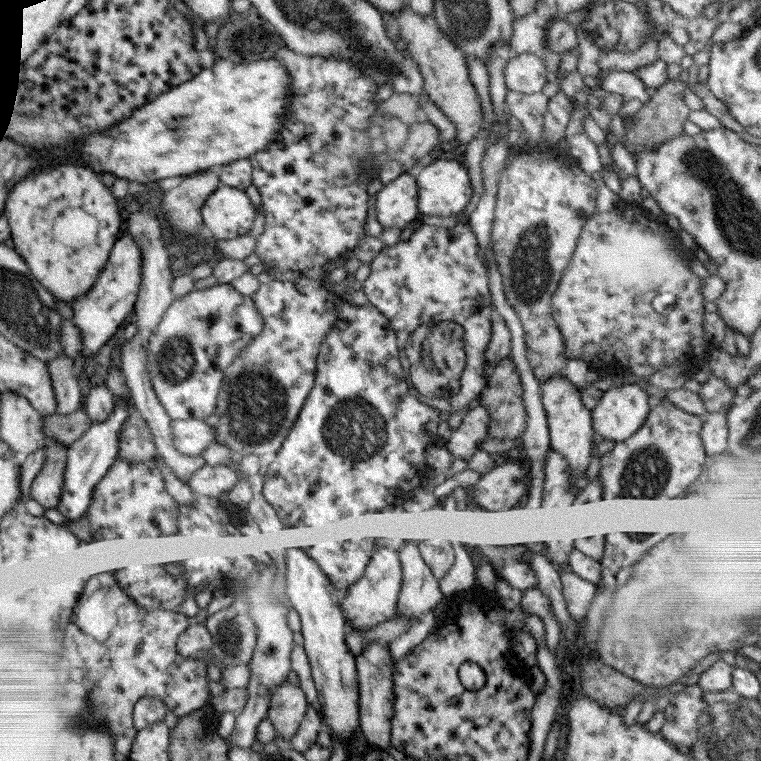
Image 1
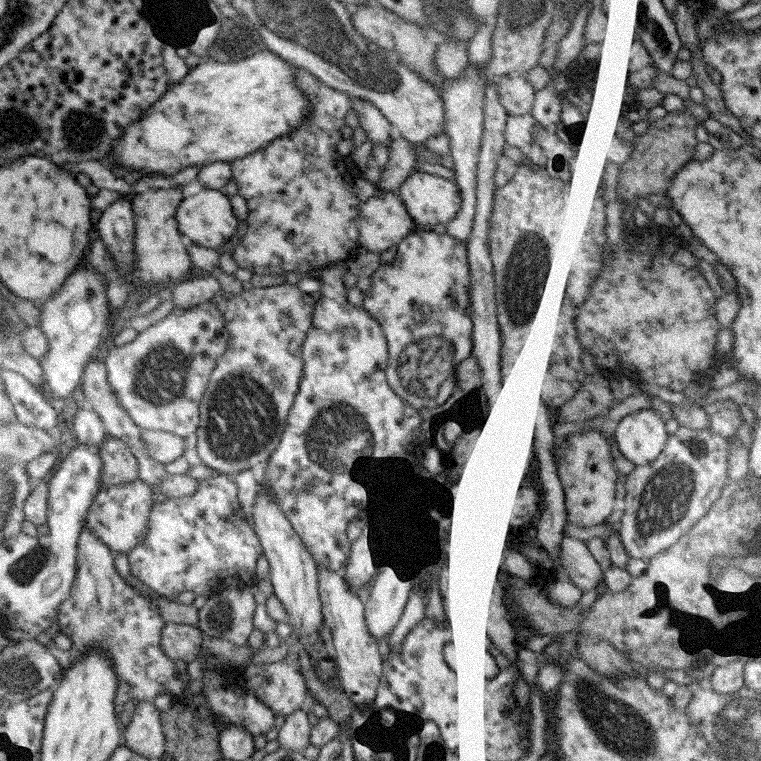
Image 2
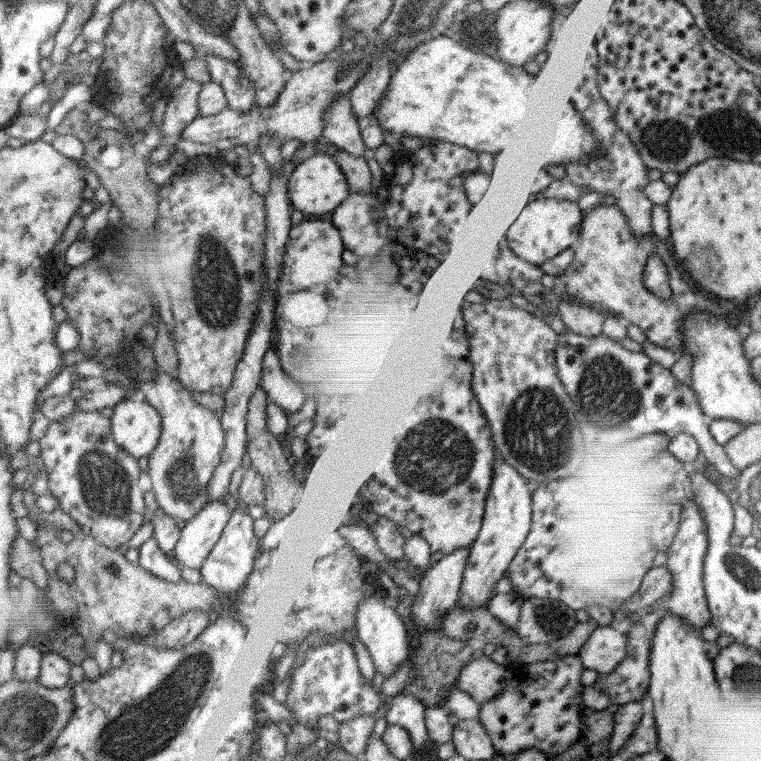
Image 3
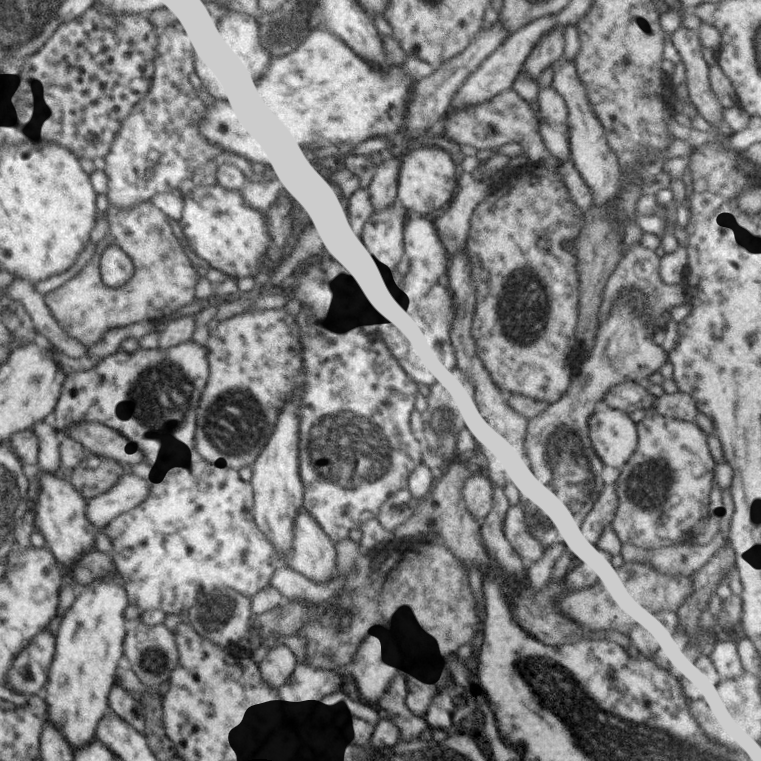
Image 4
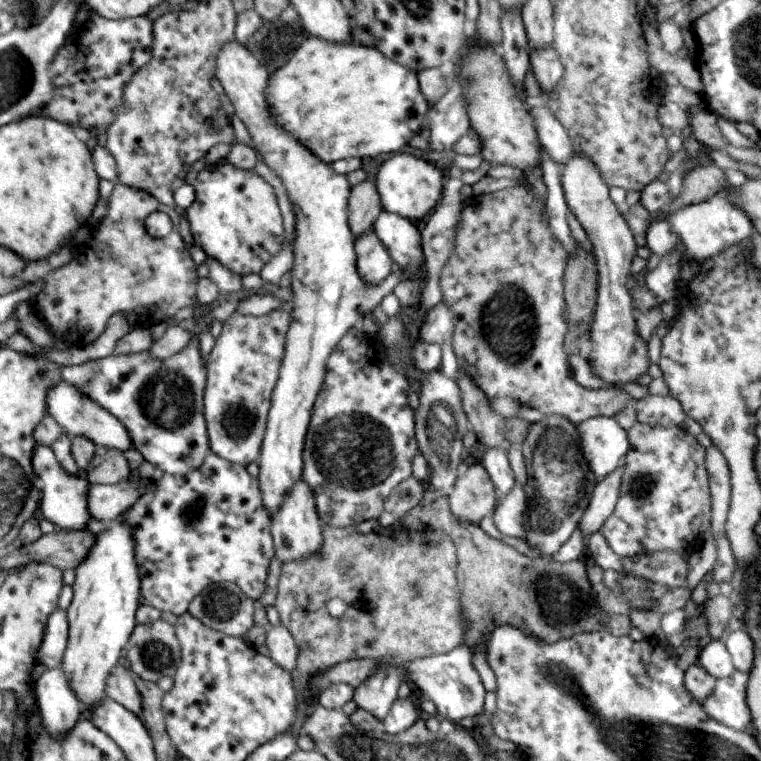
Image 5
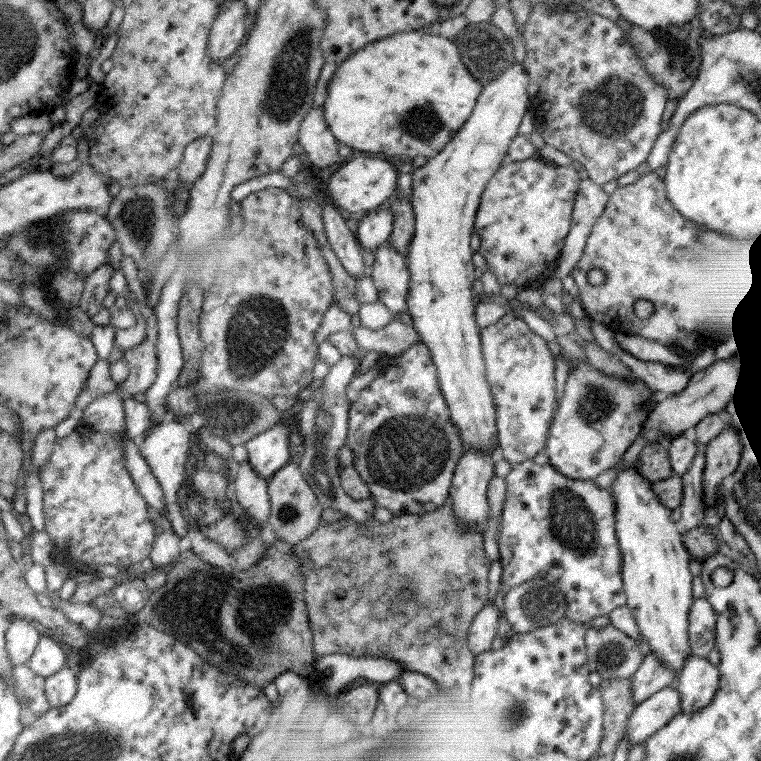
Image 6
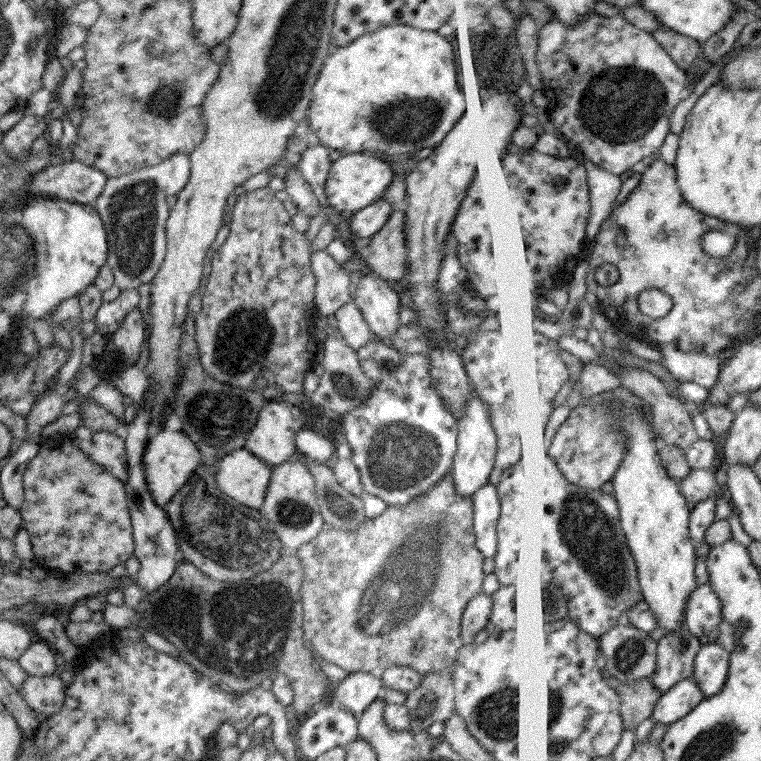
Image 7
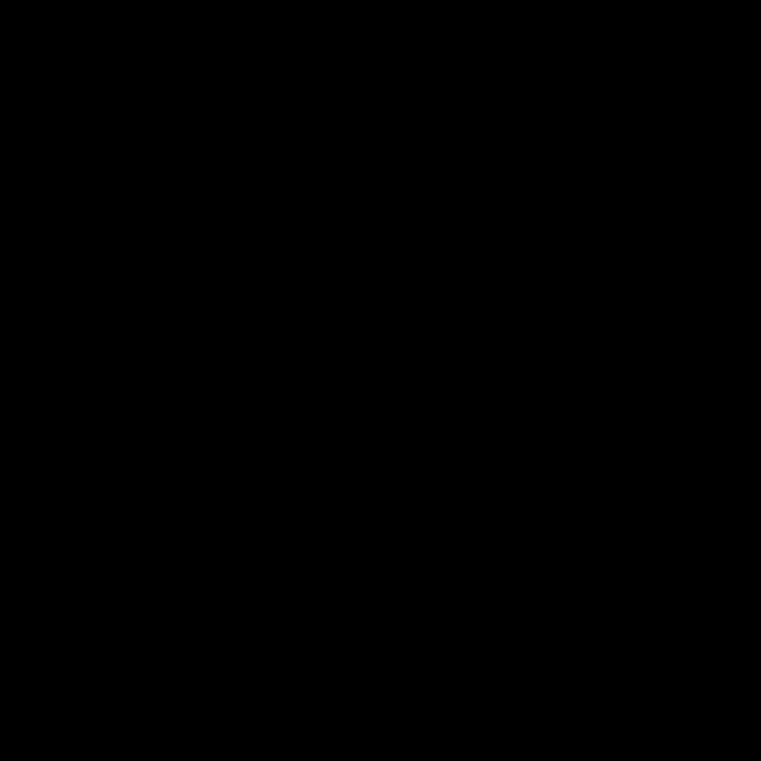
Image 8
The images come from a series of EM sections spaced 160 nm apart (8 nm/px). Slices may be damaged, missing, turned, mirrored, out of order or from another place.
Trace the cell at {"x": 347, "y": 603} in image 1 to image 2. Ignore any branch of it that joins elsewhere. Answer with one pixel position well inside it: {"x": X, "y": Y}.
{"x": 365, "y": 558}

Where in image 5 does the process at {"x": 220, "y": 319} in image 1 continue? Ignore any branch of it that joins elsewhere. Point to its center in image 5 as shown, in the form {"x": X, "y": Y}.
{"x": 161, "y": 403}

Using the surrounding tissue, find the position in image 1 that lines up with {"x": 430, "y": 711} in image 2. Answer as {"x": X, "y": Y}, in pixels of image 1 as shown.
{"x": 441, "y": 731}

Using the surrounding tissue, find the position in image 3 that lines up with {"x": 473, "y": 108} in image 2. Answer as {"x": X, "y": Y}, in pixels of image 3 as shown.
{"x": 261, "y": 102}

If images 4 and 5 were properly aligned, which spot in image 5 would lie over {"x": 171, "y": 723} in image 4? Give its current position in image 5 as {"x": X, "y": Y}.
{"x": 179, "y": 717}

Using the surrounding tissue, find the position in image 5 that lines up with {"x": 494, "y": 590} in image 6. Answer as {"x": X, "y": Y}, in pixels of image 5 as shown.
{"x": 266, "y": 590}

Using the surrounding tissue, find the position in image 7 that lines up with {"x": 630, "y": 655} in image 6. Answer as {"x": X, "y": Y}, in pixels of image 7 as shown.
{"x": 640, "y": 654}

